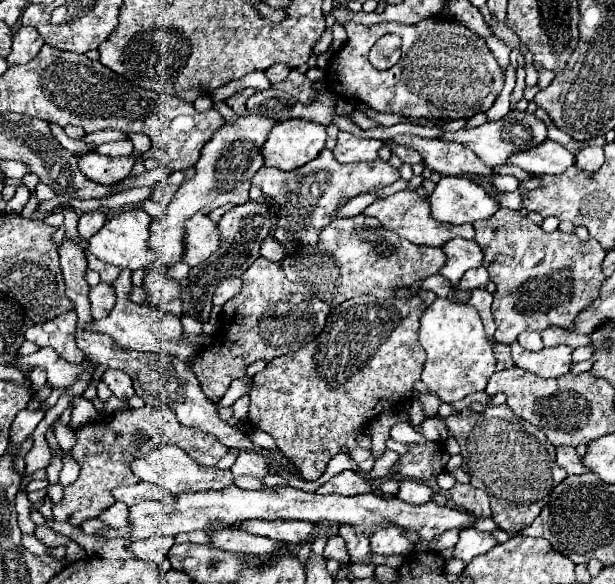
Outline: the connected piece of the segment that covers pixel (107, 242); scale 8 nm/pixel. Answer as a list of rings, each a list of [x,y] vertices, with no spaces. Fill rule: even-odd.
[[[132,208],[132,210],[124,210],[124,212],[116,214],[114,218],[106,220],[104,228],[90,238],[88,252],[118,268],[138,270],[138,268],[146,268],[148,264],[158,260],[158,256],[150,248],[148,240],[150,240],[150,216],[140,208]]]

